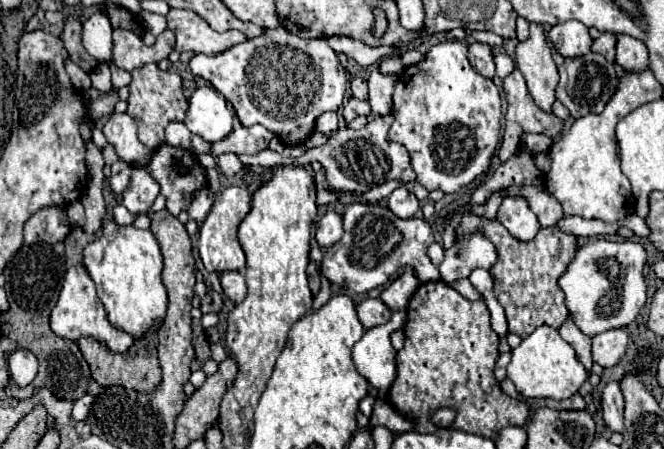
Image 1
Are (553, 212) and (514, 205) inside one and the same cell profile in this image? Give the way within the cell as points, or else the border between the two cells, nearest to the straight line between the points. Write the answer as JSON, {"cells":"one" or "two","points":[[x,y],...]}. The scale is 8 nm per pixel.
{"cells":"two","points":[[506,187],[506,191],[510,195],[521,195],[529,201],[529,206],[537,215],[542,227]]}

